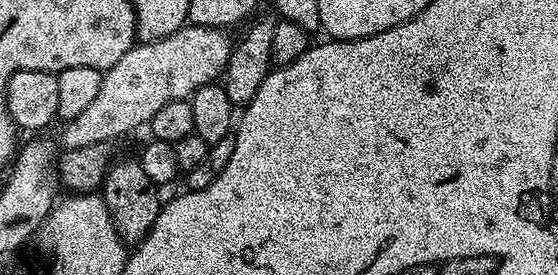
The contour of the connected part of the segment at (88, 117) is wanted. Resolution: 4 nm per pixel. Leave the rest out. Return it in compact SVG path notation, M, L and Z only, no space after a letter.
M187 22L176 34L168 34L168 38L135 43L116 66L102 72L100 90L91 105L61 125L61 147L105 145L106 140L126 136L141 124L142 127L149 125L156 110L168 102L189 100L200 86L215 83L223 75L234 50L235 41L230 40L230 34L226 30Z

